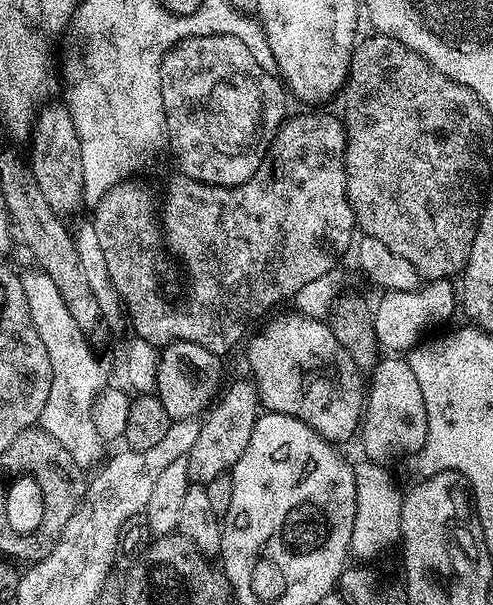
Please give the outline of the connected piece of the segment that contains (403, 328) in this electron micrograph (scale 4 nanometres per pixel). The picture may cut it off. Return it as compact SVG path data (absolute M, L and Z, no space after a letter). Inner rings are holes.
M450 278L424 281L413 290L383 292L378 295L379 303L374 303L371 323L375 329L375 339L387 352L407 352L419 345L426 330L447 322L457 314L457 286ZM423 334L423 335L422 335ZM403 350L403 351L399 351Z

